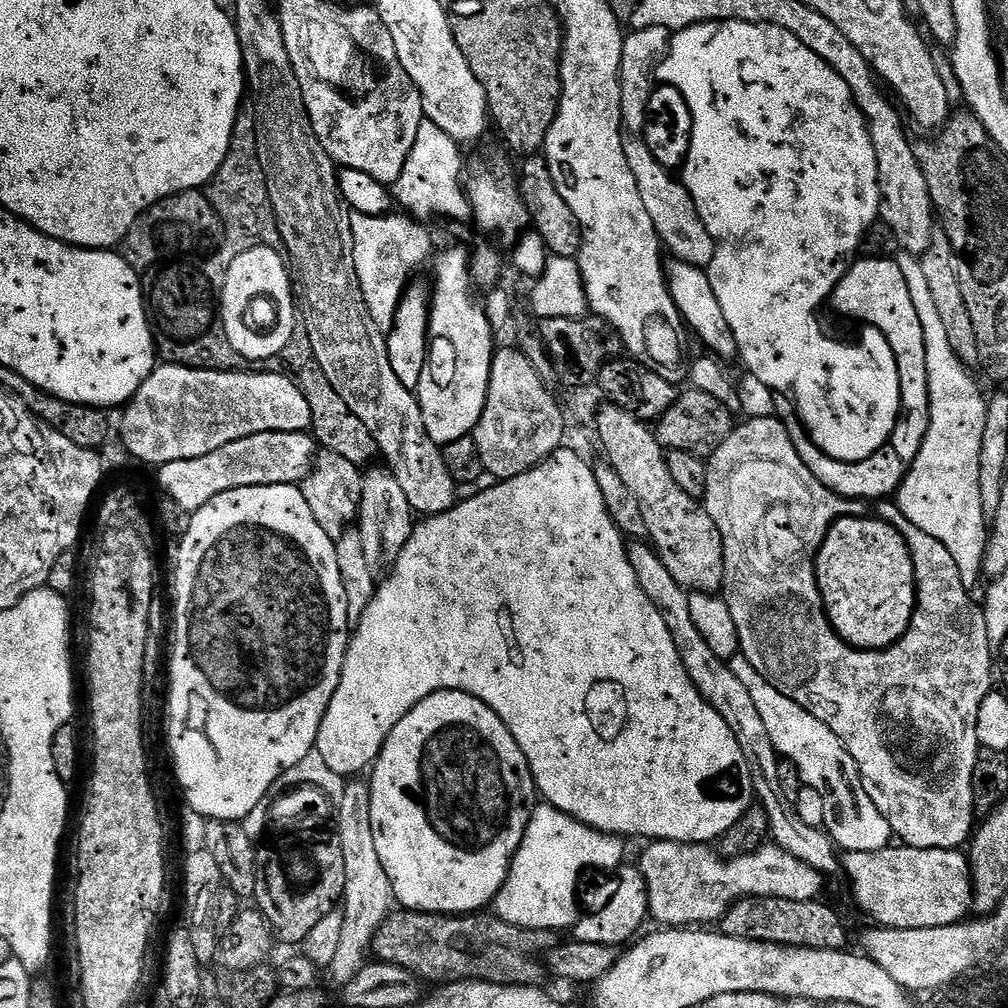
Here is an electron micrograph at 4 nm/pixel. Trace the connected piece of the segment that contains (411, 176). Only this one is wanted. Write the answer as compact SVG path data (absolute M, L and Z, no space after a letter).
M424 119L420 124L418 130L418 138L414 138L414 150L410 150L410 158L406 158L406 166L402 170L402 174L396 180L396 183L391 185L390 192L394 197L397 205L401 204L405 213L411 214L416 218L425 218L424 216L445 216L445 221L467 221L472 215L472 207L468 204L468 194L465 185L462 183L462 176L460 180L460 152L462 152L461 145L450 138L450 134L446 134L442 130L438 130L438 126L434 126L434 122L430 122L428 119Z

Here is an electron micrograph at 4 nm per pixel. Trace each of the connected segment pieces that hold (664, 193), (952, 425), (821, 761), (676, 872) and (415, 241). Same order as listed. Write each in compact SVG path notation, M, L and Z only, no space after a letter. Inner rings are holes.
M650 26L649 28L637 28L629 31L624 37L622 62L620 63L622 146L626 150L626 162L630 162L630 174L634 174L634 182L638 182L638 194L646 205L646 214L650 214L650 222L654 222L654 230L660 235L661 245L667 251L669 248L675 259L692 264L696 268L707 269L709 262L714 258L714 250L716 249L714 238L710 238L710 230L706 230L696 209L694 198L688 193L685 184L674 178L673 173L656 168L656 160L652 160L652 156L648 156L650 146L644 140L644 123L648 120L648 103L654 91L656 68L668 56L673 35L673 32L666 26Z
M912 254L897 257L897 264L906 278L911 302L922 324L923 345L926 346L926 370L928 388L928 430L924 445L912 464L912 469L904 475L904 481L895 493L894 500L930 538L942 542L958 566L958 574L969 590L982 580L984 555L990 531L989 517L984 515L982 490L980 489L980 451L982 442L979 436L986 434L988 417L987 397L983 396L972 372L961 361L950 346L942 320L932 301L931 291L920 266L920 260ZM937 428L948 434L953 430L960 436L935 436Z
M739 654L731 657L730 667L742 686L750 690L750 699L770 734L770 742L774 742L776 755L787 763L789 760L796 767L801 781L816 791L818 806L825 810L823 827L832 837L833 845L844 852L873 852L889 847L894 840L890 822L886 822L878 806L870 802L870 794L866 794L862 778L854 771L850 754L834 730L798 706L798 702L770 686L764 675L750 666L746 657Z
M653 840L640 856L638 867L646 882L648 915L660 926L712 926L731 904L743 896L773 896L815 900L825 877L786 850L763 846L754 853L727 859L708 844L679 844Z
M352 212L350 215L358 282L362 286L370 318L374 318L378 330L385 334L392 328L404 289L415 277L412 275L427 262L428 255L429 260L433 255L432 236L420 225L423 223L419 219L408 214L392 215L364 217L360 212Z

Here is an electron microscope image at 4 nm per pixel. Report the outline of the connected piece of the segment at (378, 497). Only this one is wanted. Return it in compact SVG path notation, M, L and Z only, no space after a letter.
M369 467L360 482L358 531L362 538L362 550L366 550L366 562L370 562L374 570L380 570L395 564L398 554L402 554L414 527L414 513L395 475L387 467L376 467Z

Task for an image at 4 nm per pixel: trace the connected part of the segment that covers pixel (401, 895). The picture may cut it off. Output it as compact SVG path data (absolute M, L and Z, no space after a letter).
M432 692L422 702L418 702L392 728L392 733L380 747L380 754L375 764L371 765L370 773L370 826L374 830L374 846L378 850L378 859L382 861L382 870L386 870L386 878L390 878L392 895L401 909L409 912L435 912L437 914L476 914L495 901L496 895L506 878L512 859L520 849L522 838L526 834L526 826L532 817L532 809L538 800L536 783L528 765L526 754L514 742L514 734L478 698L465 692Z

